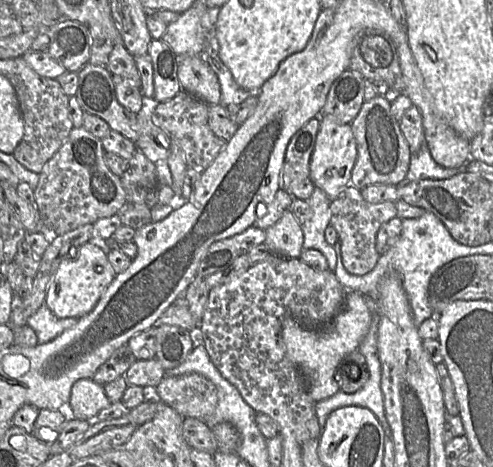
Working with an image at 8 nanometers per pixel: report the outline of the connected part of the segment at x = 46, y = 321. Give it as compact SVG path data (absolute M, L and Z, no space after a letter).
M44 304L28 319L27 324L35 331L38 343L44 344L53 340L65 330L75 326L78 319L58 318Z

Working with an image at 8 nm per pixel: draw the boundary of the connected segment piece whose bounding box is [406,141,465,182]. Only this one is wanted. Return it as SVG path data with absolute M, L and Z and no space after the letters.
M424 141L421 149L411 155L406 181L423 179L444 180L460 172L464 172L465 167L444 168L438 165L432 158L427 142Z

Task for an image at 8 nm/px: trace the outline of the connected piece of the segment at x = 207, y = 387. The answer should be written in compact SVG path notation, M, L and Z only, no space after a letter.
M198 373L163 377L156 386L157 399L173 408L182 417L205 422L218 403L216 386Z

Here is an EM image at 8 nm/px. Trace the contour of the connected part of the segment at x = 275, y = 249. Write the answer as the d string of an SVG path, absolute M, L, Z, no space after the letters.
M285 210L281 218L265 230L265 244L272 254L287 258L299 258L303 251L302 225L293 212Z

